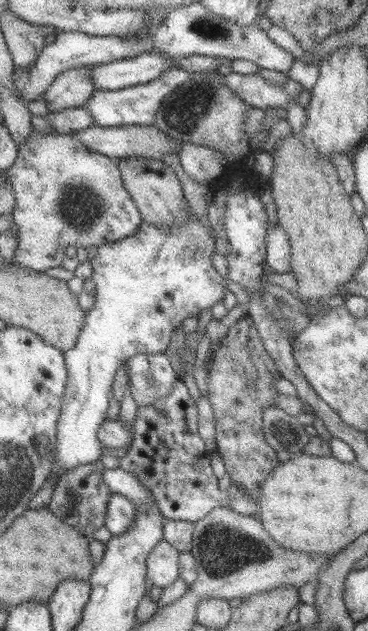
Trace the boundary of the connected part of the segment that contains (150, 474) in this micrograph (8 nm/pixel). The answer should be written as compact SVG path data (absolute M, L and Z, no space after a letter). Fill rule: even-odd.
M179 378L174 391L158 403L138 407L134 424L134 439L120 467L133 472L155 495L157 505L167 520L195 524L211 509L231 509L231 498L217 488L218 479L211 472L210 452L198 436L196 402Z

